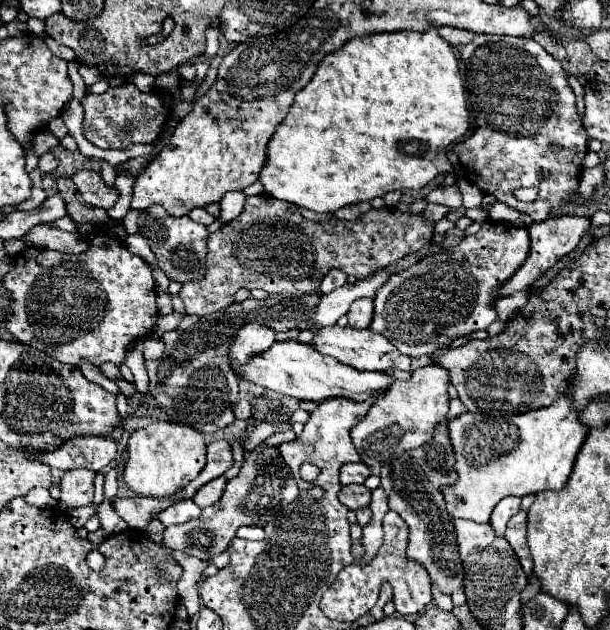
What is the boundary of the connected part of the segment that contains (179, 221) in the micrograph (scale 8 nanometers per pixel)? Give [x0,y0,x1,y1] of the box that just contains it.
[138,205,208,283]

